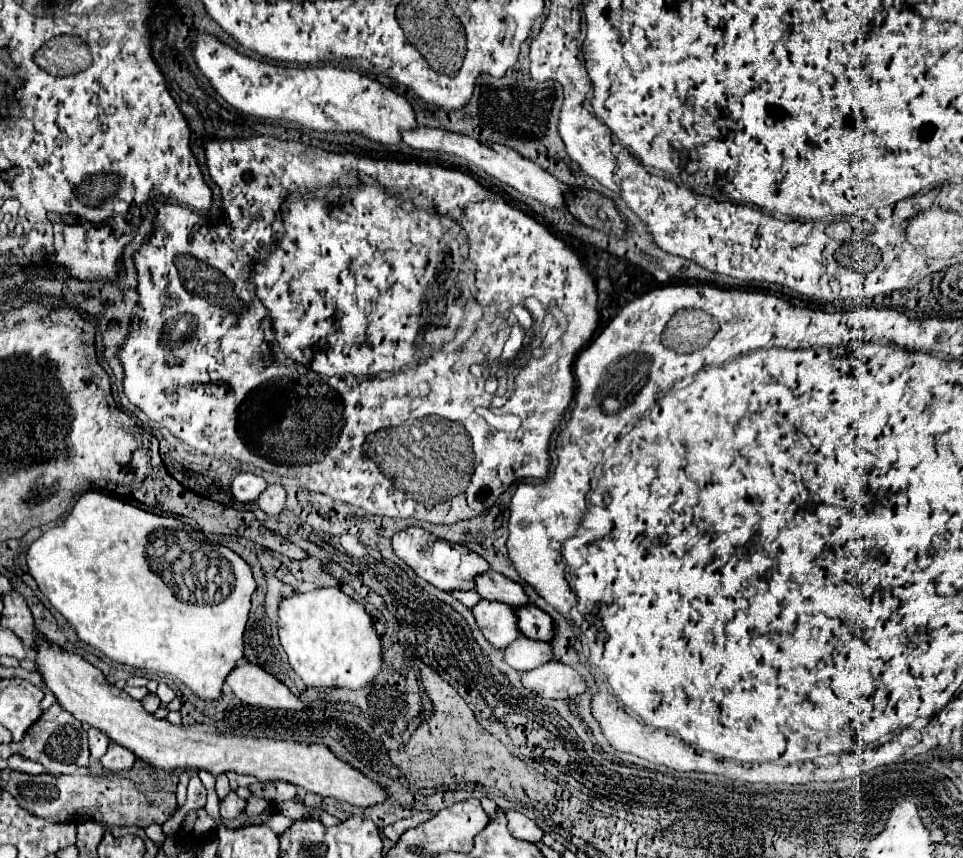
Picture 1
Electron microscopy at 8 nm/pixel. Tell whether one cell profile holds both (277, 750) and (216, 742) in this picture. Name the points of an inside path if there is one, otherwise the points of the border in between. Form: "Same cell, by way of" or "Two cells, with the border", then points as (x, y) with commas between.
Same cell, by way of (246, 744)

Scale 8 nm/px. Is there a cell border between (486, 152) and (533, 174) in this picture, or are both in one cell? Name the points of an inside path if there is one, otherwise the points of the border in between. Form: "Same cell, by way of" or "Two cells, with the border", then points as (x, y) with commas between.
Same cell, by way of (513, 172)

